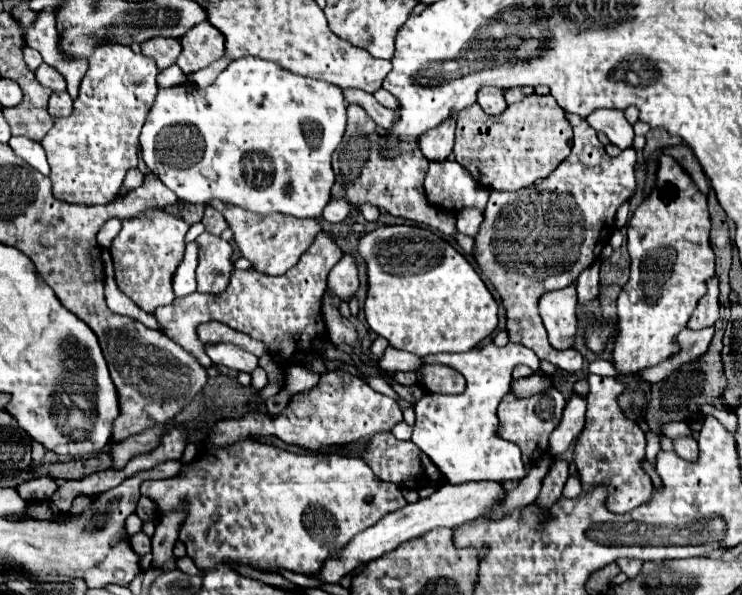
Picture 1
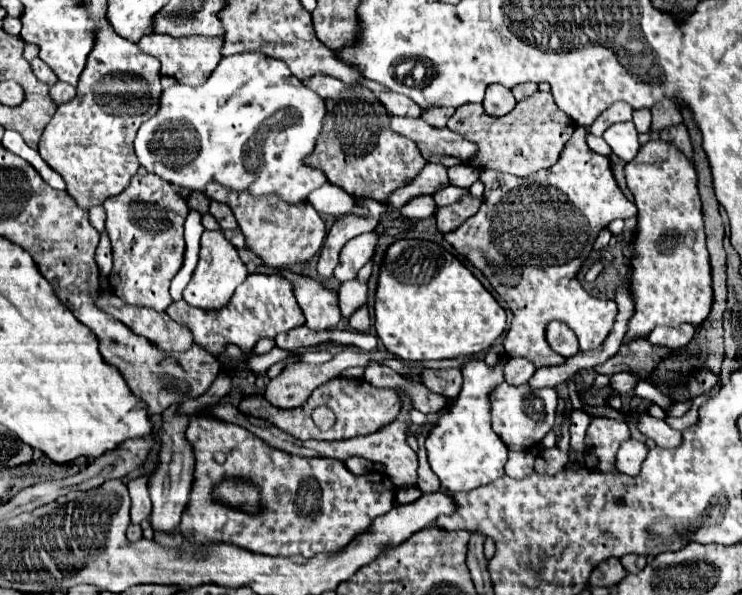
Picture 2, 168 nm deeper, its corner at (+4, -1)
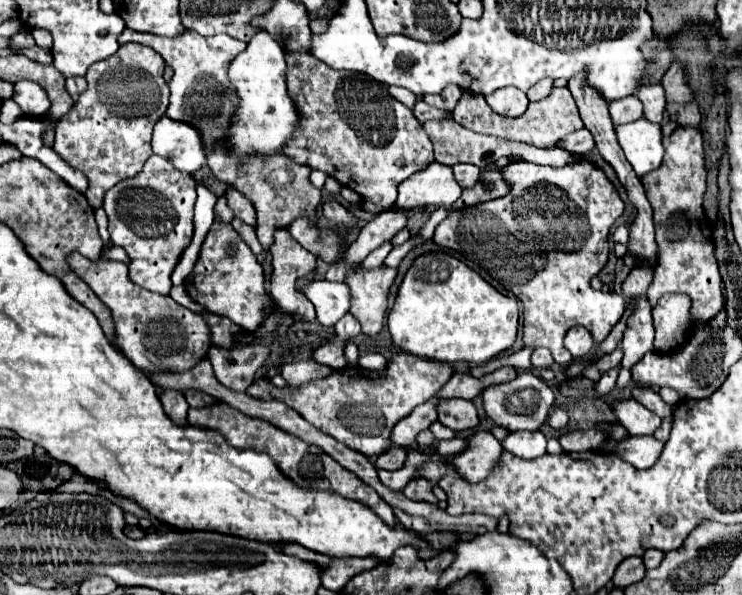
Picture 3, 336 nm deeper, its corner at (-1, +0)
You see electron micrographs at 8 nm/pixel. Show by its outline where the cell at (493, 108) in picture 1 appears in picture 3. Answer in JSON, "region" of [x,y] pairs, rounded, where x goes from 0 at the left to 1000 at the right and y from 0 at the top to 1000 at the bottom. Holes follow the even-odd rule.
{"region":[[[678,146],[678,150],[670,150],[667,156],[656,160],[654,163],[659,180],[673,190],[673,193],[681,193],[681,197],[699,197],[708,190],[710,176],[713,176],[713,166],[705,153],[694,150],[694,146]]]}

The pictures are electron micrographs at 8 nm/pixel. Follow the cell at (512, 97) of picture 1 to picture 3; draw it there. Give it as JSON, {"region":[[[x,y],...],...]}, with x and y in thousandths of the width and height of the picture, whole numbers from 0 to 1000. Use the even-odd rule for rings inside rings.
{"region":[[[735,129],[710,153],[710,163],[713,163],[713,170],[729,170],[743,156],[743,150],[745,150],[745,133]]]}

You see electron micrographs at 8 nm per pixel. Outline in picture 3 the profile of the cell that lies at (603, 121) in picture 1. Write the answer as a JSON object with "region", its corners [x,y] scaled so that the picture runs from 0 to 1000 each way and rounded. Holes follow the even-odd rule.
{"region":[[[861,200],[856,207],[834,210],[832,230],[858,297],[867,297],[869,291],[891,277],[894,271],[891,210],[877,207],[872,200]]]}

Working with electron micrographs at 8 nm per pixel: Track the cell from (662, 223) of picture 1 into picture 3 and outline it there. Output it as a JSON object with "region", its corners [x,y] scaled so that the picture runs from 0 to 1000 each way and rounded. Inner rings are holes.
{"region":[[[912,213],[902,230],[894,234],[896,264],[888,284],[864,297],[869,314],[872,334],[880,348],[880,375],[883,375],[883,405],[888,415],[888,445],[883,452],[883,466],[877,472],[877,486],[872,486],[872,499],[877,513],[885,513],[894,492],[926,492],[931,499],[931,529],[942,543],[958,539],[974,516],[977,499],[972,492],[972,462],[969,445],[961,429],[961,402],[958,382],[947,358],[947,328],[953,318],[953,284],[950,284],[950,254],[947,254],[947,230],[942,213]]]}

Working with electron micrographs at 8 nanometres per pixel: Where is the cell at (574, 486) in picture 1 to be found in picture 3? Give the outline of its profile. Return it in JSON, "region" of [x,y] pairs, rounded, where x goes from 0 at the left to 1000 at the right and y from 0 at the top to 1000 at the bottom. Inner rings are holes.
{"region":[[[856,499],[856,513],[845,533],[845,550],[837,573],[837,617],[853,617],[872,590],[880,590],[880,560],[883,556],[875,506],[872,499]]]}

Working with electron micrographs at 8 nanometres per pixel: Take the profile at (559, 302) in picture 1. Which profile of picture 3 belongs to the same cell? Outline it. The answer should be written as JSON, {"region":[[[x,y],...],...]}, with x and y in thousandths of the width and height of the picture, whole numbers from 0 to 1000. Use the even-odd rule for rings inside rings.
{"region":[[[770,550],[761,563],[761,583],[770,590],[775,603],[791,600],[799,587],[799,566],[791,553],[786,550]]]}

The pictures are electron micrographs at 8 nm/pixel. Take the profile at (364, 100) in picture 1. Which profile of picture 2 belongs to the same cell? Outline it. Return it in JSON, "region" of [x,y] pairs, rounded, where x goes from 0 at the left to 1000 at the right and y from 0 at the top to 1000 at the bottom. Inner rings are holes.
{"region":[[[526,192],[526,218],[561,239],[563,252],[577,272],[598,276],[604,282],[628,272],[642,255],[639,239],[606,222],[604,215],[582,215],[566,198],[542,198]]]}

